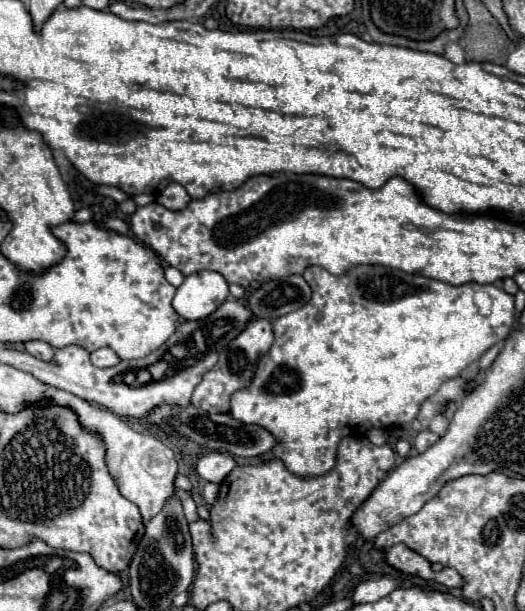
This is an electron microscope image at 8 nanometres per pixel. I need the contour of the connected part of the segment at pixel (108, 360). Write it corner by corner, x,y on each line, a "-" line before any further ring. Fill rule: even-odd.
97,349
91,353
91,361
97,367
113,367
117,365
121,359
117,357
117,353
113,349

